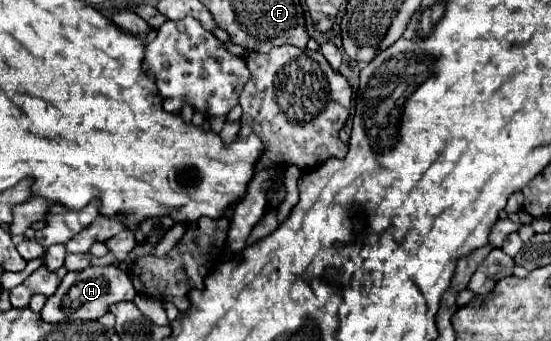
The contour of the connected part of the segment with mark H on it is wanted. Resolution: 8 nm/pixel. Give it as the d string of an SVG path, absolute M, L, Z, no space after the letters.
M88 266L80 272L68 272L62 278L58 290L46 300L40 316L42 320L52 324L64 320L98 320L114 302L134 300L134 296L136 290L132 286L132 280L120 266Z

